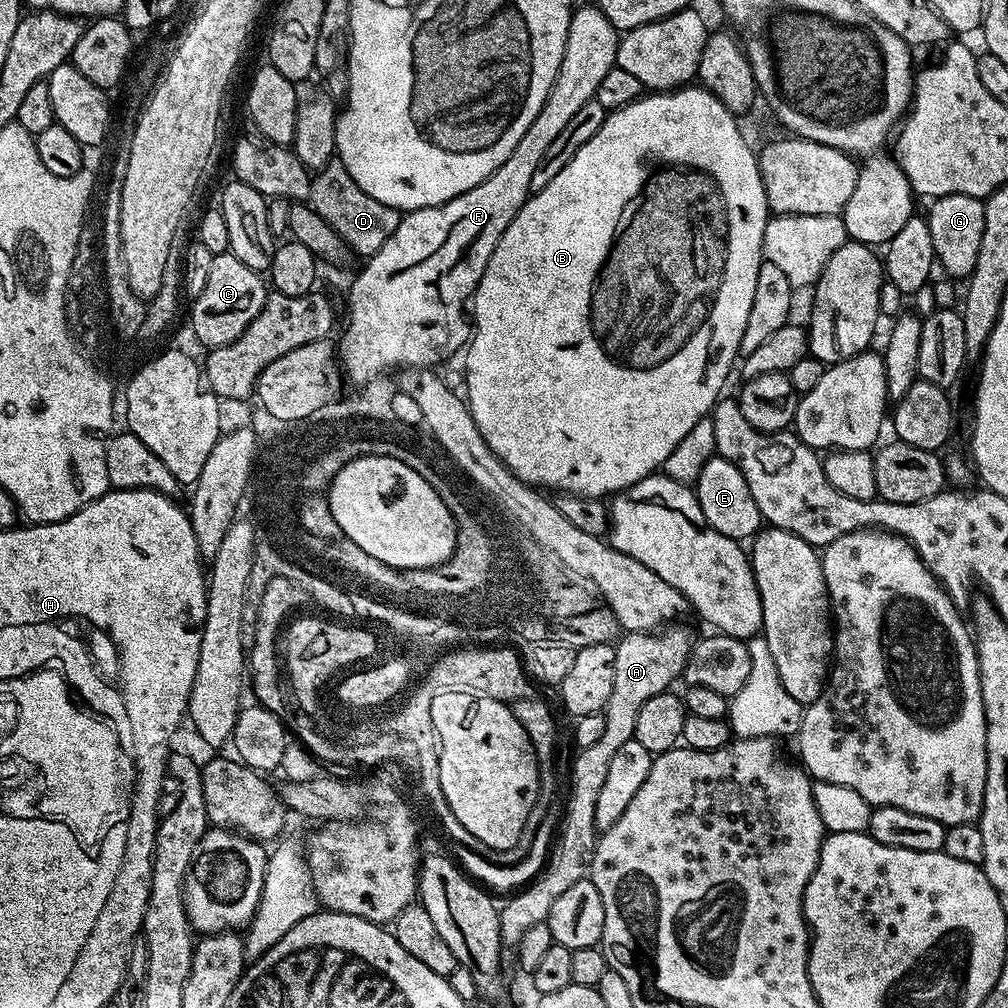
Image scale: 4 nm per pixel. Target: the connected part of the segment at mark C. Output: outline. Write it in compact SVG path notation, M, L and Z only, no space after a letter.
M231 250L213 256L210 262L210 274L206 278L206 287L202 290L202 294L198 294L191 301L192 332L196 335L197 342L205 344L205 349L211 350L224 347L239 339L241 334L247 330L247 327L254 322L256 315L263 310L264 301L269 293L265 277L259 272L250 270L250 266L246 266L246 262L238 259Z

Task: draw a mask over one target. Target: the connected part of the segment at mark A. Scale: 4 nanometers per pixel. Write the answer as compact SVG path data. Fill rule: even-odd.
M668 626L663 630L655 632L624 632L623 635L615 641L614 647L614 686L610 690L608 705L602 709L602 715L606 722L606 727L602 730L602 735L594 746L579 749L575 754L576 761L572 764L572 793L568 796L568 813L563 813L562 823L558 828L558 835L548 853L544 867L535 876L523 890L509 895L508 901L502 904L500 913L500 938L505 945L519 945L520 939L530 930L530 926L542 924L547 921L550 914L550 906L558 902L558 897L565 890L570 890L574 882L585 879L589 875L590 865L592 863L592 853L596 850L596 841L598 839L598 829L596 827L596 807L598 806L598 794L602 791L602 782L606 782L606 774L610 770L610 761L614 759L614 754L622 750L625 742L630 742L636 735L636 723L638 722L638 710L650 702L658 694L669 691L673 687L675 680L679 681L684 674L684 667L688 661L688 655L692 652L694 636L691 636L684 628L680 626Z

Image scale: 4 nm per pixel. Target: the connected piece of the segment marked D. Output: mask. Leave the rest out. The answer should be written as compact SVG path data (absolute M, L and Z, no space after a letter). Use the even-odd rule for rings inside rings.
M334 158L311 177L307 203L344 239L349 249L355 255L357 252L361 258L373 256L382 242L386 242L386 238L390 238L390 234L394 234L400 225L401 213L378 202L378 198L370 198L370 194L366 194L366 190L362 190L362 186L350 178L346 166L338 158Z

